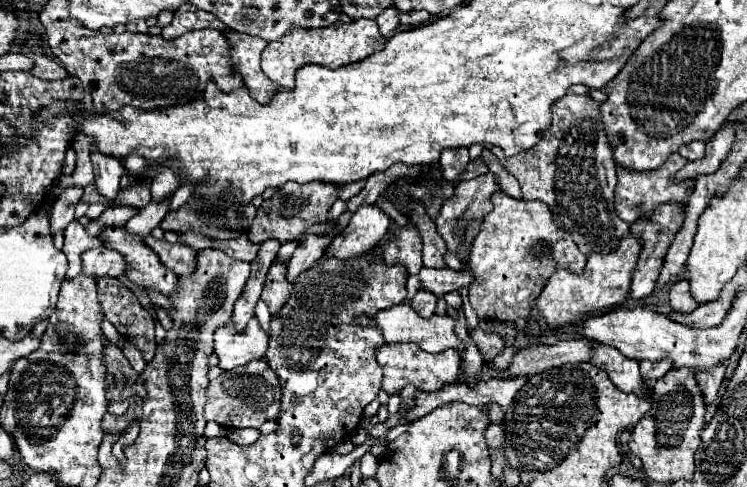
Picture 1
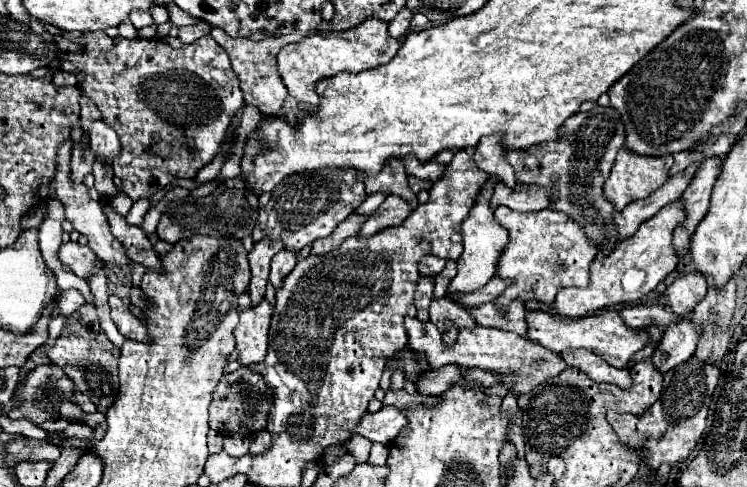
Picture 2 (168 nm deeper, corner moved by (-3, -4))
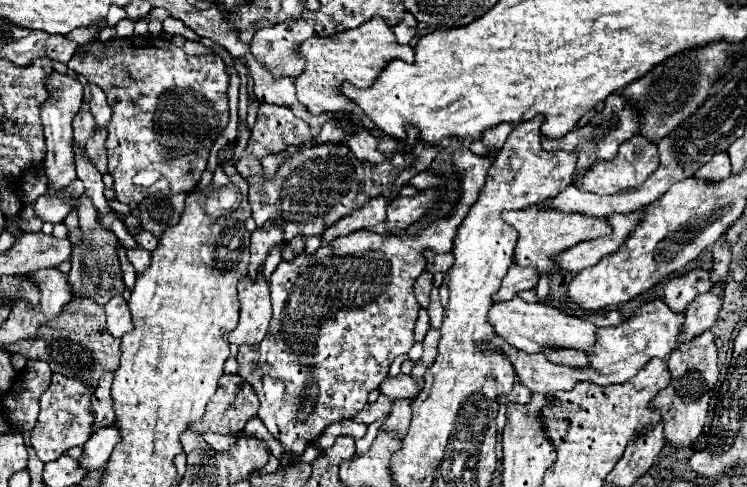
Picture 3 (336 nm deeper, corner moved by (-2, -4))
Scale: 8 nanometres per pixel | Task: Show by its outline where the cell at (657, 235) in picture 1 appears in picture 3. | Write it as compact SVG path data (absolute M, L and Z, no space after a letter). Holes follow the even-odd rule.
M719 152L719 154L713 156L713 160L709 160L705 166L701 166L699 172L695 172L693 178L699 178L699 180L705 180L705 182L721 182L729 176L731 176L729 156L727 156L727 152Z

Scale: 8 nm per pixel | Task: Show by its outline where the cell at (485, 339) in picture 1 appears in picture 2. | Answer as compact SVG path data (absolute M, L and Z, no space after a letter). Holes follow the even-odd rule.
M438 298L438 300L432 300L430 304L430 320L438 326L440 332L446 330L446 320L454 322L458 328L476 328L476 322L474 318L456 302L452 300L446 300L446 298Z

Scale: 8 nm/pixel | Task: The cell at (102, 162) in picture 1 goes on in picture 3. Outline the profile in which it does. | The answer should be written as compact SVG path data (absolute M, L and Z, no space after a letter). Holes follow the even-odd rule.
M91 84L91 100L89 100L89 110L95 118L95 130L107 128L111 122L111 108L107 104L107 98L103 94L101 88L95 88L95 84Z

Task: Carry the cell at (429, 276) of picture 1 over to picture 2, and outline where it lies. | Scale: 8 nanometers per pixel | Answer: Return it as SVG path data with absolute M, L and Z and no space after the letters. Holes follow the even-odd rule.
M496 276L494 280L490 280L484 288L472 292L472 294L464 294L462 296L462 302L466 306L480 306L480 304L486 304L486 302L492 302L496 300L496 296L500 296L508 286L512 286L512 280L504 280L500 276Z

